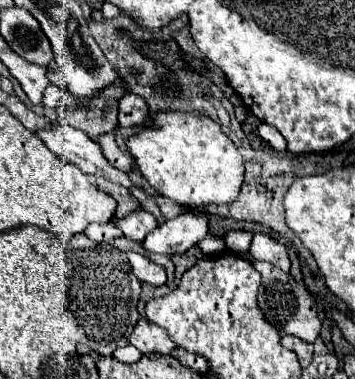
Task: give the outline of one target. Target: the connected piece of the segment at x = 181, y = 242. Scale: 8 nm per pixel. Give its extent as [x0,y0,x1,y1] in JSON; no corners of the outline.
[143,214,207,256]

